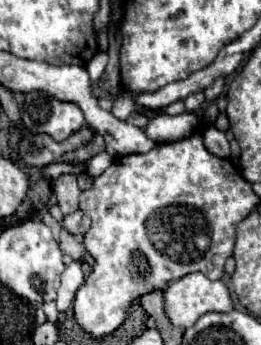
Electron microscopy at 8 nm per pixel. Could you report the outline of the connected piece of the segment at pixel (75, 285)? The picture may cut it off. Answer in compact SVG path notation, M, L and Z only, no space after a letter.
M72 262L66 266L66 270L62 272L62 286L58 290L58 298L56 298L56 306L60 312L66 312L72 308L74 296L78 292L78 288L84 284L84 274L80 268L80 262Z

